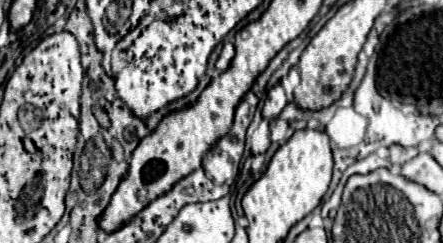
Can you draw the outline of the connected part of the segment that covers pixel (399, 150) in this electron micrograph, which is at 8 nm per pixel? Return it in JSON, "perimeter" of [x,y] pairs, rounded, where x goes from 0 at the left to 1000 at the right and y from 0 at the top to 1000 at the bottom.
{"perimeter":[[[887,597],[887,605],[878,605],[878,621],[883,621],[883,671],[901,671],[901,679],[910,679],[910,671],[919,671],[923,654],[932,654],[946,621],[937,613],[937,605],[905,605],[905,597]]]}

